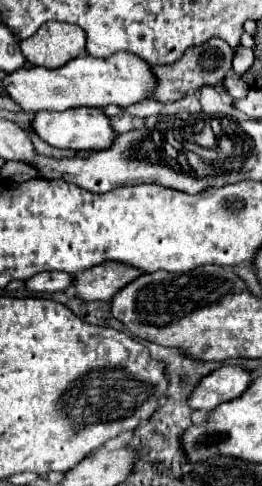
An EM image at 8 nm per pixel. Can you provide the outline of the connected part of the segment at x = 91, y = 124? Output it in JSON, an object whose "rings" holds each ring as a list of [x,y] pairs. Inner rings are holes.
{"rings":[[[80,107],[68,112],[38,112],[32,120],[32,130],[50,146],[56,148],[72,148],[72,150],[88,150],[98,152],[116,140],[116,132],[110,124],[110,118],[99,108]]]}

